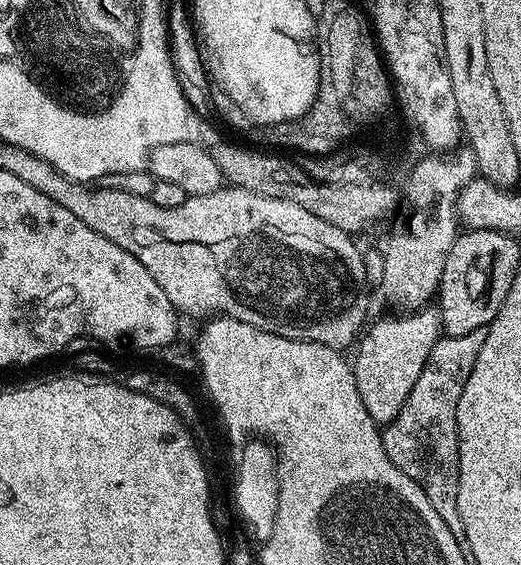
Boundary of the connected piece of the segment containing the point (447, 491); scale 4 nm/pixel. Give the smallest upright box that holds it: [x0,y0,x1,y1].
[382,328,486,545]

